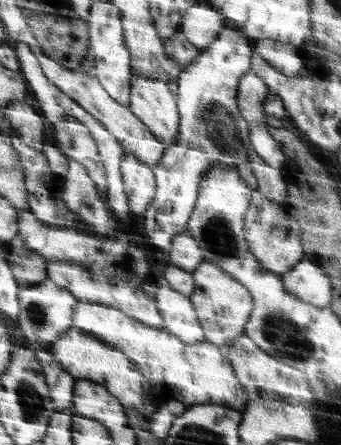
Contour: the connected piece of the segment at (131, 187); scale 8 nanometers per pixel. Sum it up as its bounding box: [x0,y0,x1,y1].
[120,154,155,214]

